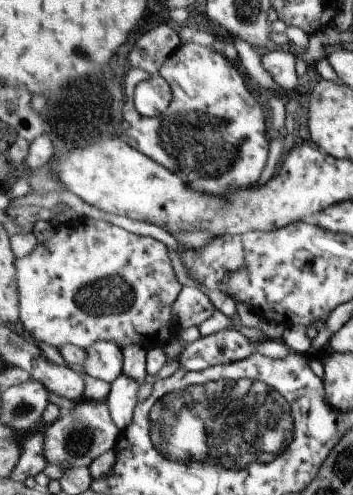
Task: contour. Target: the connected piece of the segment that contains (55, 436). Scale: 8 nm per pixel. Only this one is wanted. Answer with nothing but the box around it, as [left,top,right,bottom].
[44,400,124,469]

